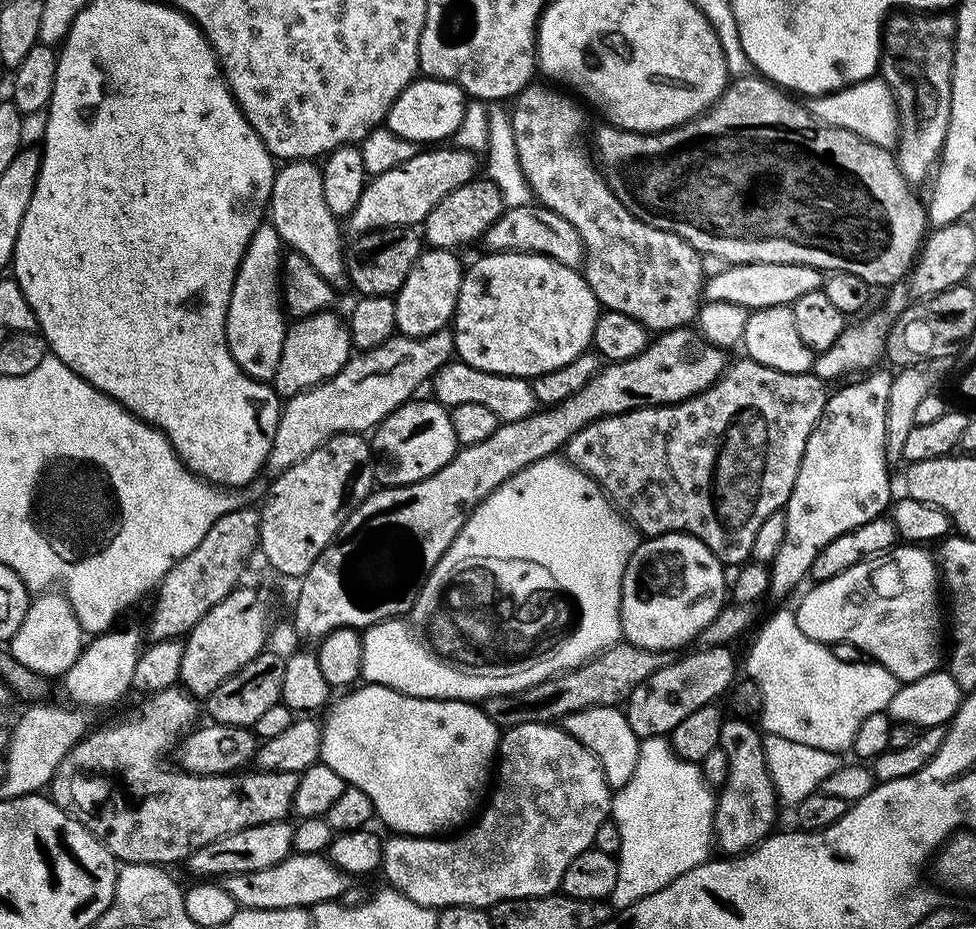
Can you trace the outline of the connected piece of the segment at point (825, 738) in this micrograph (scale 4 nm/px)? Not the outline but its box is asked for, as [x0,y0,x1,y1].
[746,607,901,753]

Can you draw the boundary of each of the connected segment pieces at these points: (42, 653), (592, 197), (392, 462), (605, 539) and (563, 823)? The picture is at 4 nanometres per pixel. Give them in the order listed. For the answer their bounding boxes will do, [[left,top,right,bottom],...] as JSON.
[[10,590,85,678],[510,84,706,334],[371,398,458,485],[361,455,642,702],[380,723,614,910]]

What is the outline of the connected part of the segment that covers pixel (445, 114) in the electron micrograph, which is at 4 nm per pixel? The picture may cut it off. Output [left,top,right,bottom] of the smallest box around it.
[386,78,466,146]

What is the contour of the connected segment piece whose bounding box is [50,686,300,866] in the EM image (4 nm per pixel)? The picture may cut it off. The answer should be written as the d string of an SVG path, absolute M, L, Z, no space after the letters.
M173 686L145 695L143 700L144 705L136 712L137 720L124 720L121 724L104 724L101 728L93 727L83 740L78 741L74 745L70 750L70 754L66 754L66 758L62 758L62 762L58 766L58 770L54 774L50 785L50 796L51 799L56 801L56 805L62 811L69 812L71 816L76 817L78 823L85 824L103 842L106 850L110 850L110 854L116 856L117 861L126 864L169 866L168 864L176 864L179 860L180 863L187 861L188 856L194 854L194 850L202 850L202 846L206 846L206 842L218 842L218 838L226 838L230 834L234 834L238 830L246 830L250 826L262 826L266 822L278 822L279 820L289 819L292 812L292 803L294 802L294 790L298 790L299 775L282 774L281 772L261 772L259 770L241 770L226 776L199 776L193 772L186 772L179 766L171 768L168 765L168 751L172 747L173 751L177 747L182 733L185 730L191 729L197 723L197 697L185 692L183 687Z

